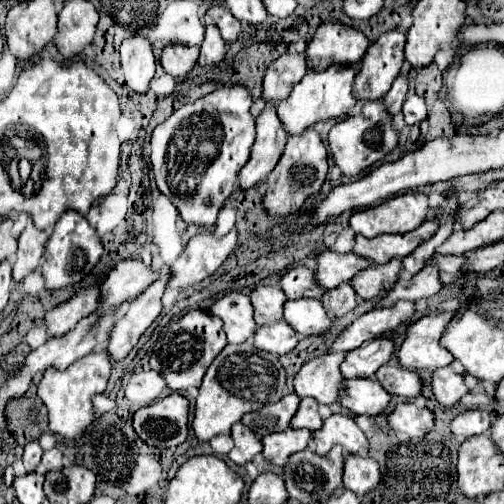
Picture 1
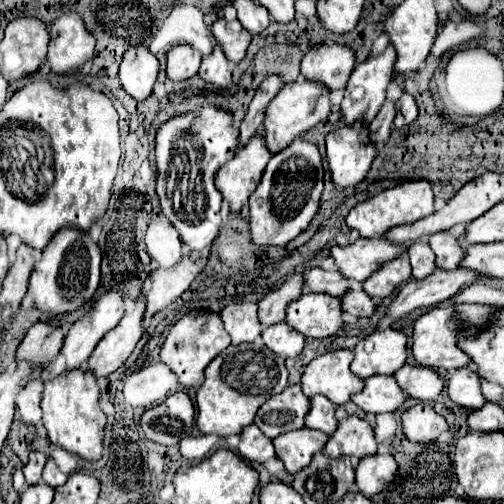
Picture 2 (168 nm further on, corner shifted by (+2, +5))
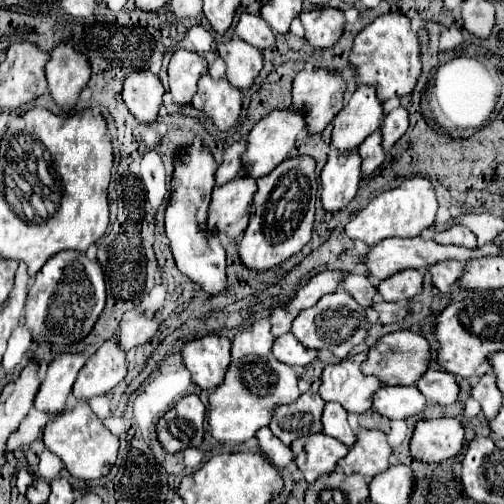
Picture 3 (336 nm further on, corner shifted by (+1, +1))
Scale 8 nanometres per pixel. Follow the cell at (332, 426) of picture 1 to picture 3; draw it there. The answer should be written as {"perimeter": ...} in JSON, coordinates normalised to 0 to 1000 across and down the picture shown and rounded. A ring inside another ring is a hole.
{"perimeter":[[[748,851],[704,855],[708,875],[692,887],[692,899],[669,919],[681,938],[716,938],[724,950],[740,950],[772,927],[776,887],[764,859]]]}

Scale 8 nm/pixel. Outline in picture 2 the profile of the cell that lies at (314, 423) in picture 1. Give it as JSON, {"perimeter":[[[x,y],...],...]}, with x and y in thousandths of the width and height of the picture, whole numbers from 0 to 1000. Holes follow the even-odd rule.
{"perimeter":[[[623,784],[615,796],[619,796],[619,812],[615,812],[611,827],[607,827],[611,831],[607,835],[607,847],[643,855],[651,863],[659,855],[667,855],[667,843],[671,843],[671,835],[663,827],[667,804],[659,796],[651,796],[643,784]]]}

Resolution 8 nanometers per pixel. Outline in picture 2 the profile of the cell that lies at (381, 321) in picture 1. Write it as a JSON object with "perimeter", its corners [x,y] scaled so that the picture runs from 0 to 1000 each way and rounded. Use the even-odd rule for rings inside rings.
{"perimeter":[[[909,530],[897,538],[881,538],[881,534],[865,538],[841,558],[817,554],[794,569],[794,581],[778,597],[766,629],[794,633],[829,609],[853,609],[853,605],[881,601],[897,593],[909,577],[917,577],[925,565],[940,562],[944,554],[968,554],[968,550],[937,534]]]}

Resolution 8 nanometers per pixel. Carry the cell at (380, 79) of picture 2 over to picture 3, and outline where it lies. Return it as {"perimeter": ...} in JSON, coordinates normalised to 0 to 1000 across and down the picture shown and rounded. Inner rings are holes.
{"perimeter":[[[712,169],[661,236],[657,288],[673,300],[712,292],[740,260],[756,252],[760,232],[760,200],[748,192],[748,181],[740,173]]]}

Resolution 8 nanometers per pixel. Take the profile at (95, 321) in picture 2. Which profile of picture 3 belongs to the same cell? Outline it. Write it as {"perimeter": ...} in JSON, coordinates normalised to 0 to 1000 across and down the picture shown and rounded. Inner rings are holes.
{"perimeter":[[[165,696],[113,704],[97,724],[93,744],[81,760],[81,772],[69,788],[69,808],[97,823],[109,823],[121,812],[129,812],[141,768],[153,752],[157,732],[169,724],[169,716],[173,716],[173,704]]]}

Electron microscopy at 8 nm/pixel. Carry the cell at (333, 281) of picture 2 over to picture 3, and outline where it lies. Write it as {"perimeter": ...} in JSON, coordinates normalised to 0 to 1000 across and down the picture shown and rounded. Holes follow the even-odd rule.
{"perimeter":[[[688,546],[688,550],[681,550],[677,573],[685,581],[692,581],[720,609],[736,609],[740,605],[740,589],[748,581],[744,569],[736,565],[736,558],[724,546]]]}

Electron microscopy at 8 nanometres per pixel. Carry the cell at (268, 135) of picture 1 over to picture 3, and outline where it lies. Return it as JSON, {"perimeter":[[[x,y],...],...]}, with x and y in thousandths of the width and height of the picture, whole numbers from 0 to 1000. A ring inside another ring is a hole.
{"perimeter":[[[494,347],[466,351],[446,367],[431,367],[423,375],[415,407],[415,454],[419,446],[427,446],[435,462],[474,478],[494,442],[498,399],[506,379],[510,359]]]}

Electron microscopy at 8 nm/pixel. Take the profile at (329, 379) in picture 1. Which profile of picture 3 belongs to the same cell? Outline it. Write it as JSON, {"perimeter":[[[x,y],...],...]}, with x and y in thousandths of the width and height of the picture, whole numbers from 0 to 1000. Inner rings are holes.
{"perimeter":[[[700,700],[673,720],[649,724],[637,740],[637,792],[665,796],[692,819],[724,819],[736,812],[736,784],[756,768],[756,760],[744,748],[716,740],[712,724],[720,716],[724,700]]]}

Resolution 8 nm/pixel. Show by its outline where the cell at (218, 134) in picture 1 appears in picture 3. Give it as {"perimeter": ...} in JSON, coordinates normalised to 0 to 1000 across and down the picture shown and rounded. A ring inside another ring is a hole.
{"perimeter":[[[371,288],[355,308],[363,343],[343,343],[339,387],[327,415],[327,454],[339,478],[343,510],[363,546],[399,565],[415,585],[431,585],[446,573],[446,494],[431,458],[411,458],[411,427],[419,403],[419,379],[427,367],[427,339],[435,323],[423,304],[403,288]]]}

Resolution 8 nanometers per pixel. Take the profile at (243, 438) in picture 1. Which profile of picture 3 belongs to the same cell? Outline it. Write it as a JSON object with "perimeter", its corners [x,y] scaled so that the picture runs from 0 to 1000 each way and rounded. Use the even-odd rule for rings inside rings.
{"perimeter":[[[522,847],[510,855],[510,875],[514,875],[514,895],[550,927],[565,927],[573,915],[581,915],[581,899],[569,883],[562,883],[534,847]]]}

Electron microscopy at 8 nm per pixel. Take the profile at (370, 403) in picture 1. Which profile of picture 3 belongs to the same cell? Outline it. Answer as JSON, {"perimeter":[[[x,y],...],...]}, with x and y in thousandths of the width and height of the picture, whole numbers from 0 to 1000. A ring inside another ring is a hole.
{"perimeter":[[[760,764],[740,788],[740,812],[772,831],[808,831],[843,812],[847,792],[827,776],[823,764],[812,768],[772,768]]]}

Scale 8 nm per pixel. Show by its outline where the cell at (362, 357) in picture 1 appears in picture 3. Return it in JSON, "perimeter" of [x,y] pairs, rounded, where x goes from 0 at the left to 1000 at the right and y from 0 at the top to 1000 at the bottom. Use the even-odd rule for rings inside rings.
{"perimeter":[[[784,657],[760,665],[728,700],[728,712],[716,720],[716,736],[724,744],[748,748],[760,764],[819,764],[808,756],[827,756],[835,740],[847,736],[851,716],[851,681],[815,657]]]}

